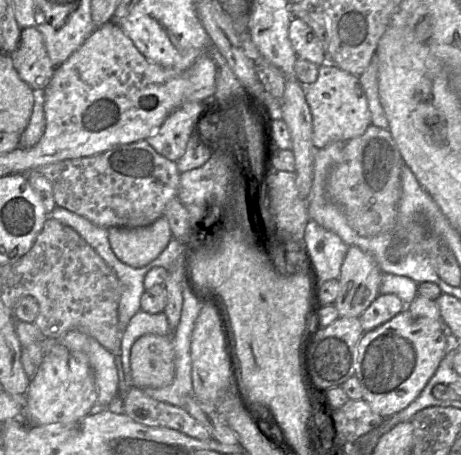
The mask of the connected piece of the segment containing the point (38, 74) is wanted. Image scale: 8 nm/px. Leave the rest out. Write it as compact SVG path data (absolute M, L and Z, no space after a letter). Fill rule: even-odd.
M34 27L21 29L18 48L10 54L19 77L32 90L44 90L55 67L47 54L42 34Z

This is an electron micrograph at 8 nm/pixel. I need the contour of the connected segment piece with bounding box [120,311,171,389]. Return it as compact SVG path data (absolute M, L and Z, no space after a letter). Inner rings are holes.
M143 311L137 312L125 327L121 337L120 359L125 383L130 389L134 387L130 373L130 352L134 342L147 334L159 336L171 336L171 331L165 314L148 314Z

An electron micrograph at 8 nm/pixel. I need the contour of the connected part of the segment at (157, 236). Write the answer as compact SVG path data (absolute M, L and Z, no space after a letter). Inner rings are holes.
M164 215L144 227L108 228L108 241L113 253L122 263L134 268L143 267L156 259L171 238Z

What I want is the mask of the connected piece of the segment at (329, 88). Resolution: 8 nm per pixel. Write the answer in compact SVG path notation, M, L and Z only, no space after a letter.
M326 61L319 66L318 77L306 86L306 101L312 115L312 140L317 149L337 141L346 142L362 135L370 126L371 113L359 76Z

